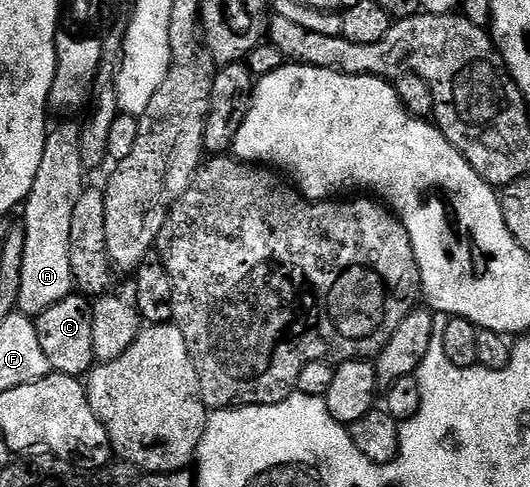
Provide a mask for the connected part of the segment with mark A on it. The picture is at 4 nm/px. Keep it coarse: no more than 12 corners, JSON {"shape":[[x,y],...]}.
{"shape":[[74,120],[47,133],[22,206],[17,309],[74,290],[72,215],[86,188]]}

